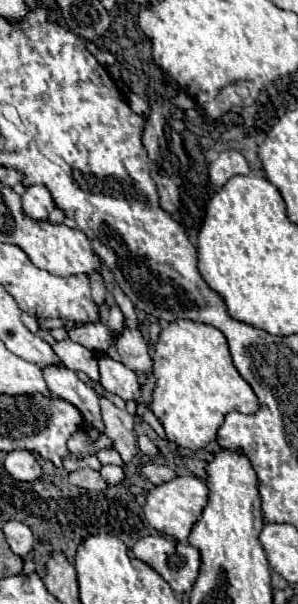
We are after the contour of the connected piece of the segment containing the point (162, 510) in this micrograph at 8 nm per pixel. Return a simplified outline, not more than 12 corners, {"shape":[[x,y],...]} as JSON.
{"shape":[[198,477],[148,489],[148,523],[186,543],[206,505]]}

